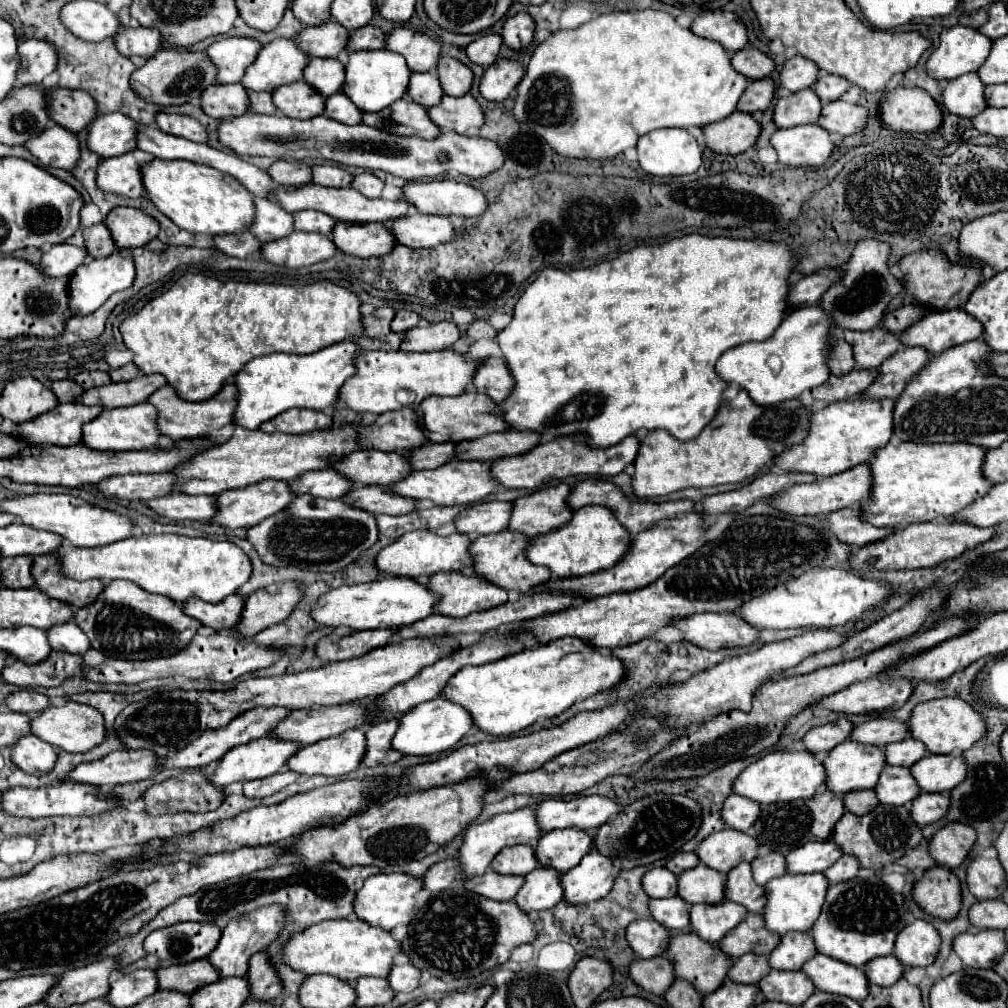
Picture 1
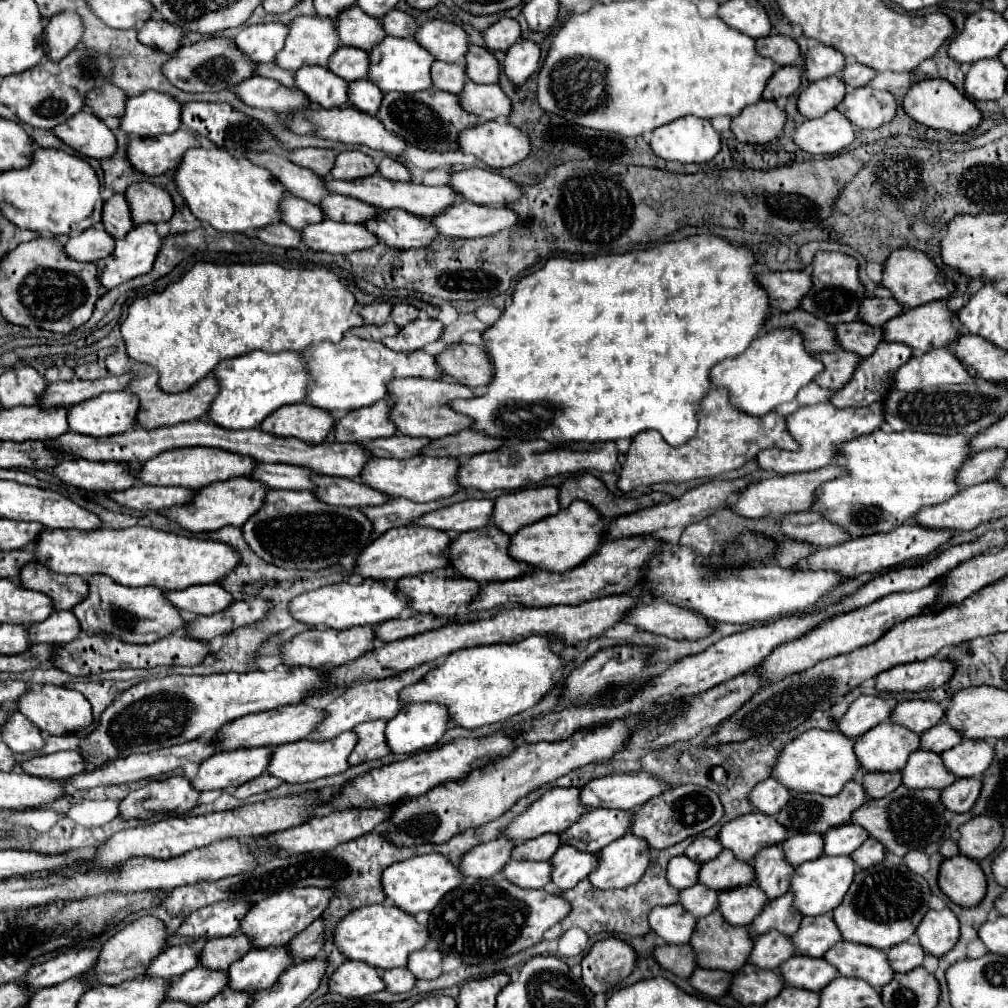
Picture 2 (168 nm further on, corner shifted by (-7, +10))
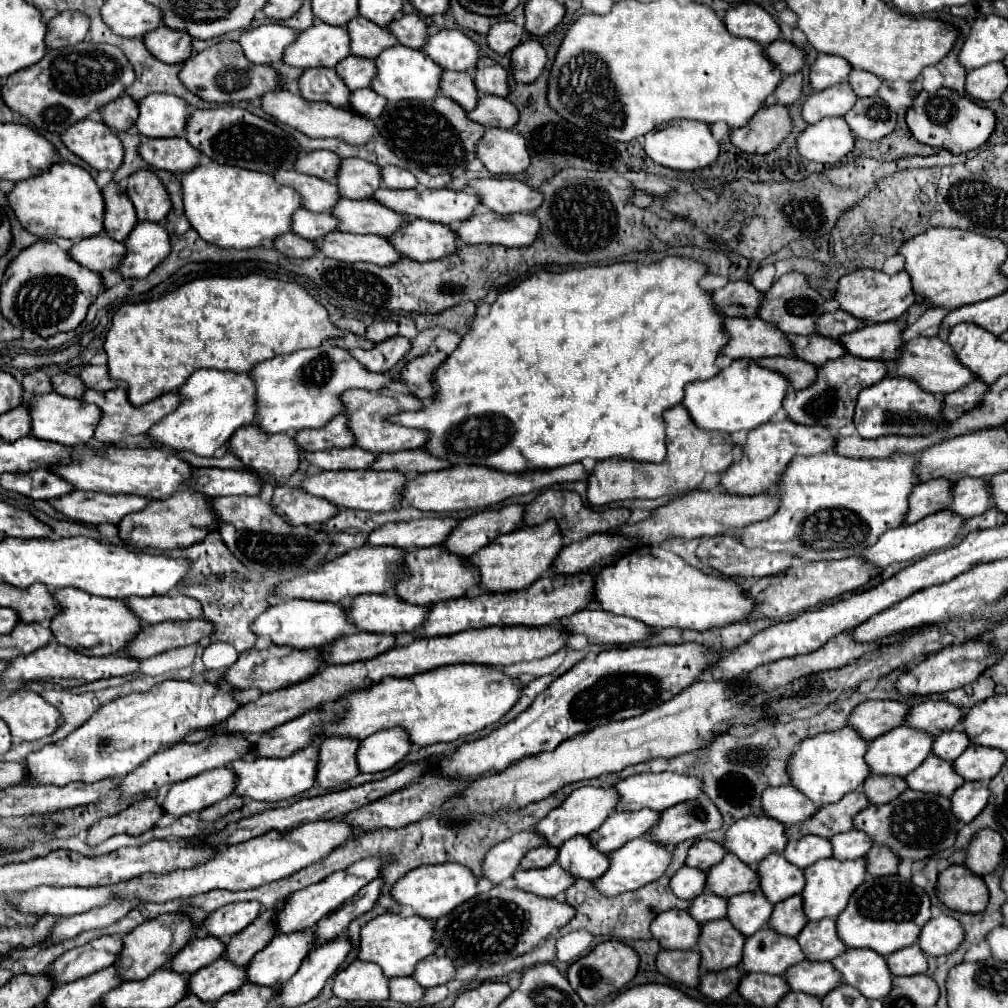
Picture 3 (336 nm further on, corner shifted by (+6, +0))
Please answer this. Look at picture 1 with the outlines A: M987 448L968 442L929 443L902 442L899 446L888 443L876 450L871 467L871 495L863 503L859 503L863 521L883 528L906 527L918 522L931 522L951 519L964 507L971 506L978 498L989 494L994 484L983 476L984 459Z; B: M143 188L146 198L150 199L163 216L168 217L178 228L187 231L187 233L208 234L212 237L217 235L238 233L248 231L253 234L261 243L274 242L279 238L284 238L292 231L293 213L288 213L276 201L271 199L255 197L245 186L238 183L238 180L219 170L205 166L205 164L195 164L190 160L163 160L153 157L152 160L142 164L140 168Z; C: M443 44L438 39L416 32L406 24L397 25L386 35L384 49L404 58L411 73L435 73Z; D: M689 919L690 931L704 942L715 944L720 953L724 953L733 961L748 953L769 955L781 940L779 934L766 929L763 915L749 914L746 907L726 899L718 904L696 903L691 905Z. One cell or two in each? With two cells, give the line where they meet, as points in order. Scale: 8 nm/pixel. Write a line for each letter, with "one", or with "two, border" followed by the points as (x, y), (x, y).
A: one
B: two, border (254, 196), (252, 198), (253, 217), (244, 228), (245, 230)
C: one
D: two, border (747, 913), (731, 929), (715, 944)

